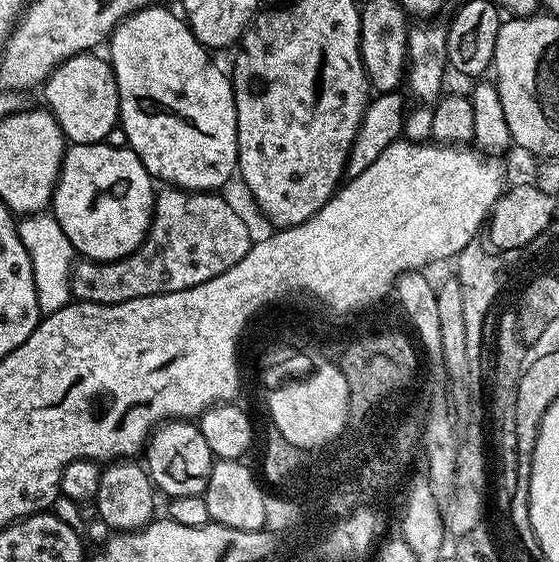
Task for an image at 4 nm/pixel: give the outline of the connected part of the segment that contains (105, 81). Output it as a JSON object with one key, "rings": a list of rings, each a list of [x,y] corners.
{"rings":[[[87,52],[70,57],[57,66],[42,86],[47,109],[59,122],[66,140],[73,145],[103,142],[119,123],[119,90],[114,70],[105,57],[96,55]]]}

